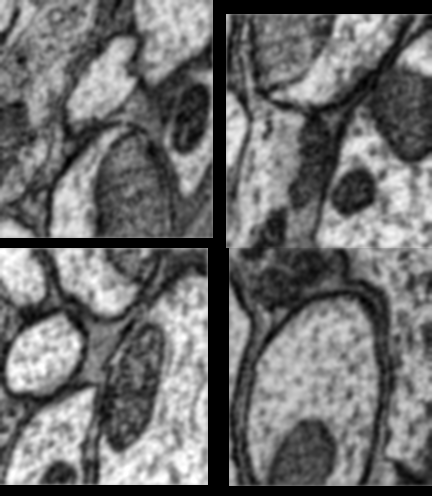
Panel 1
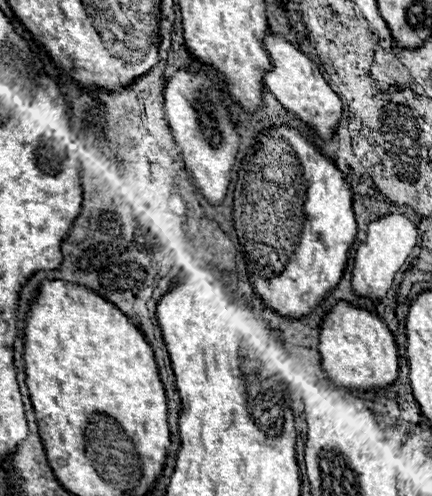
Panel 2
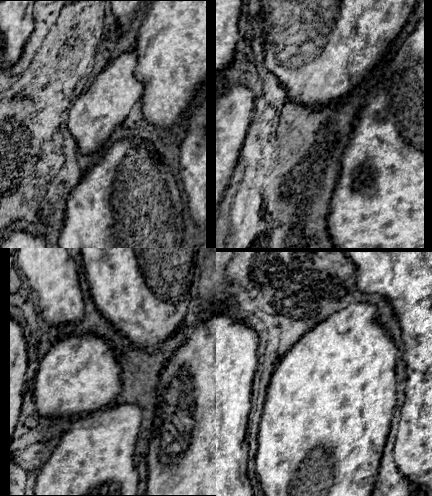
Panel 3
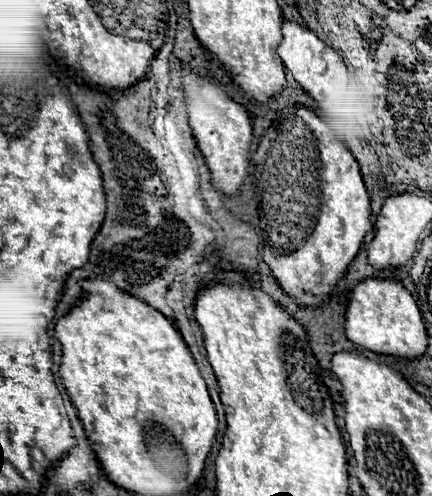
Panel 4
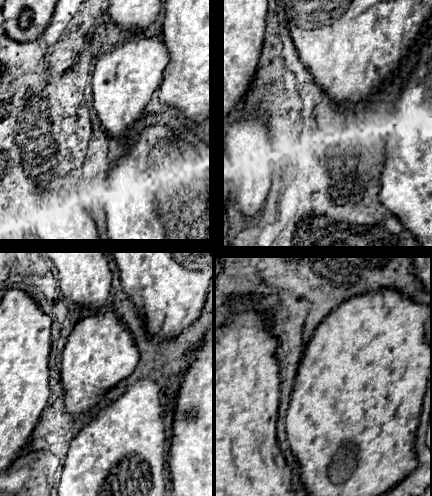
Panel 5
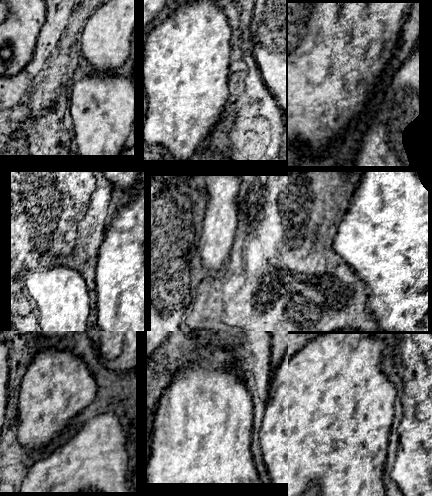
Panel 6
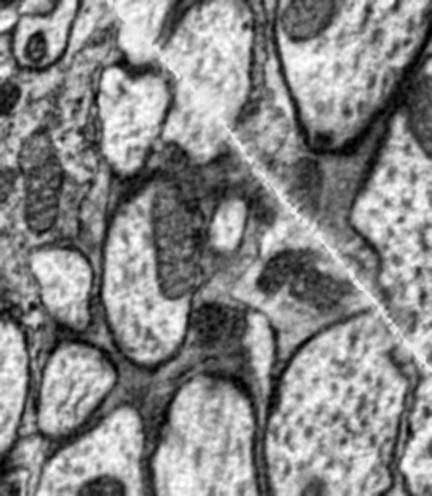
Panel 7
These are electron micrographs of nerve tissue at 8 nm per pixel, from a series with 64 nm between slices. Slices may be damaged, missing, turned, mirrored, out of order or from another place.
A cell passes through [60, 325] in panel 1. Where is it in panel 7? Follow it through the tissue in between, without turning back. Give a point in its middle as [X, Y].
[76, 378]

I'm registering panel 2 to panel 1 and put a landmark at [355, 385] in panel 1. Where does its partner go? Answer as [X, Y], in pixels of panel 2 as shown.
[51, 368]

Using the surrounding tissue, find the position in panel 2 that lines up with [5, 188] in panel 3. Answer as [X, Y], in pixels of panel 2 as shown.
[408, 179]

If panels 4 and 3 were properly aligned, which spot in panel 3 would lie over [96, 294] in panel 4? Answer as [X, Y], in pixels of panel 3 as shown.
[354, 321]

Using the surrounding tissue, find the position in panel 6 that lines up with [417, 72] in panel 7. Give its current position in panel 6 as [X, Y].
[392, 86]

